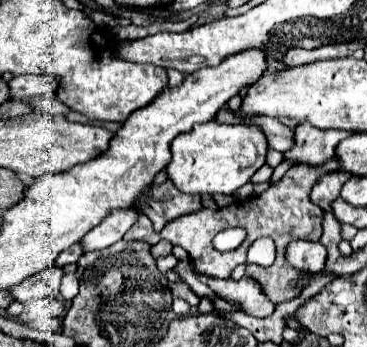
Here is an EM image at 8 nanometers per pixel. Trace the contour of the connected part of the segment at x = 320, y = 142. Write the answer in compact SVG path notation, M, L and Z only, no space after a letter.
M299 125L295 131L295 143L289 151L283 153L285 161L293 161L295 165L323 165L331 161L335 147L341 139L347 139L351 133L339 129L315 129L311 125Z

